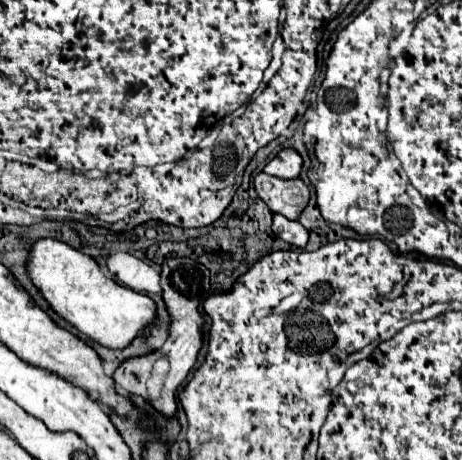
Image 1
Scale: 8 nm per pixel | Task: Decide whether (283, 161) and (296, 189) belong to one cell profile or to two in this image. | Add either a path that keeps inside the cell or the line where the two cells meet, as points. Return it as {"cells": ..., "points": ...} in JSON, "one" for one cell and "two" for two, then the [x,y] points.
{"cells":"two","points":[[263,171],[266,174],[269,174],[270,176],[275,176],[276,178],[299,178]]}

